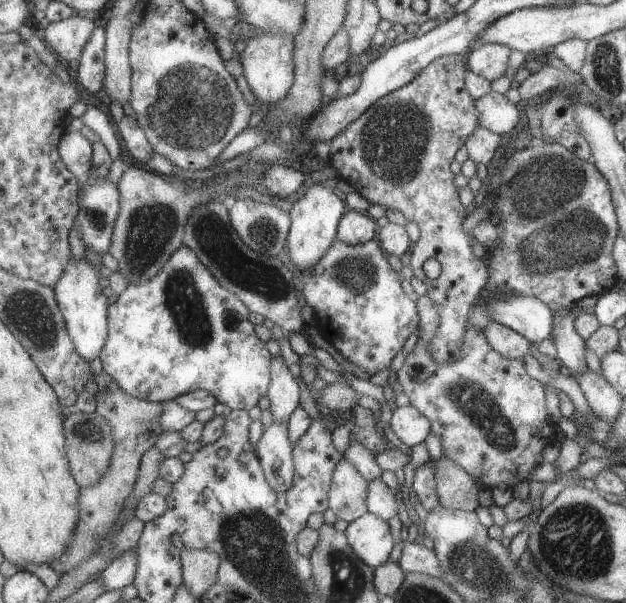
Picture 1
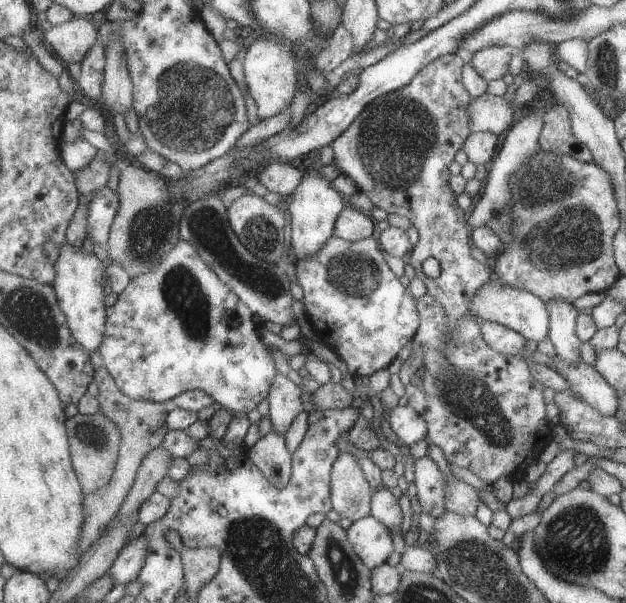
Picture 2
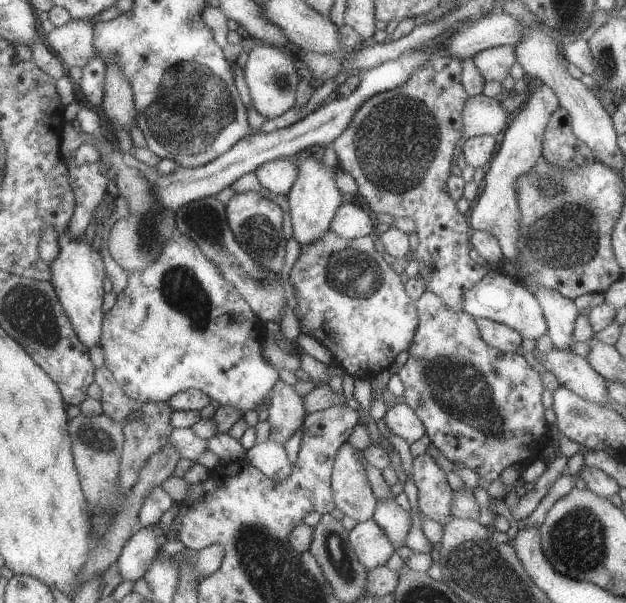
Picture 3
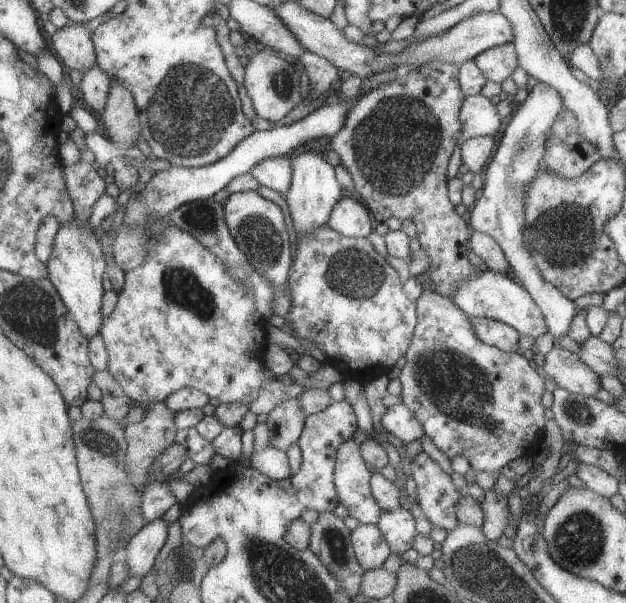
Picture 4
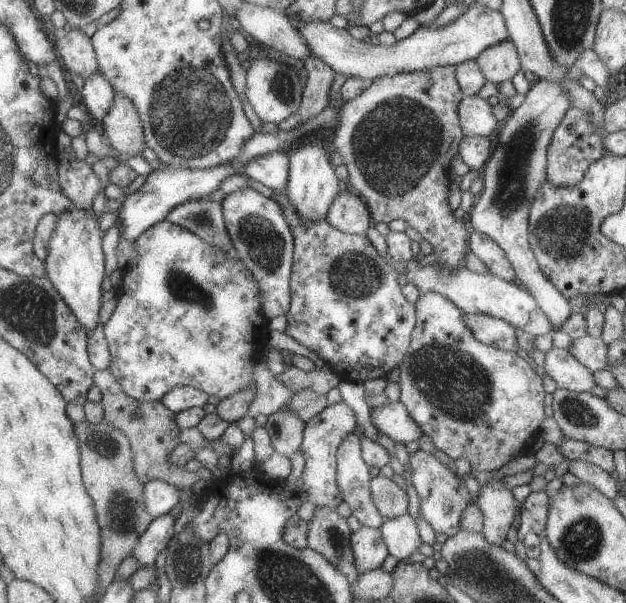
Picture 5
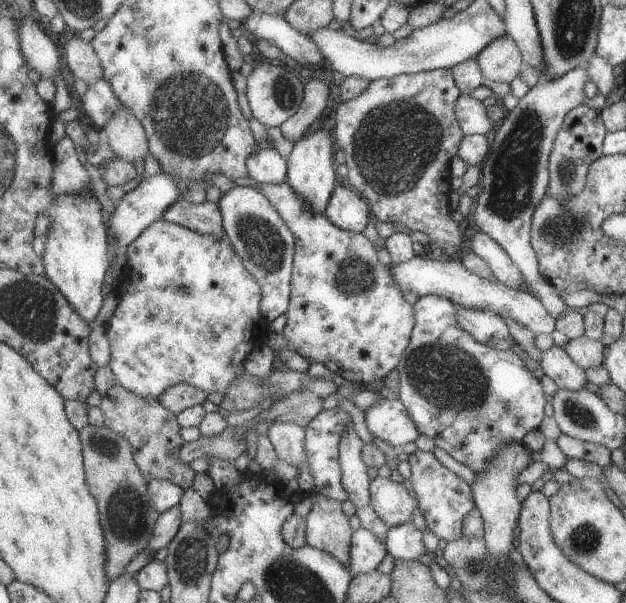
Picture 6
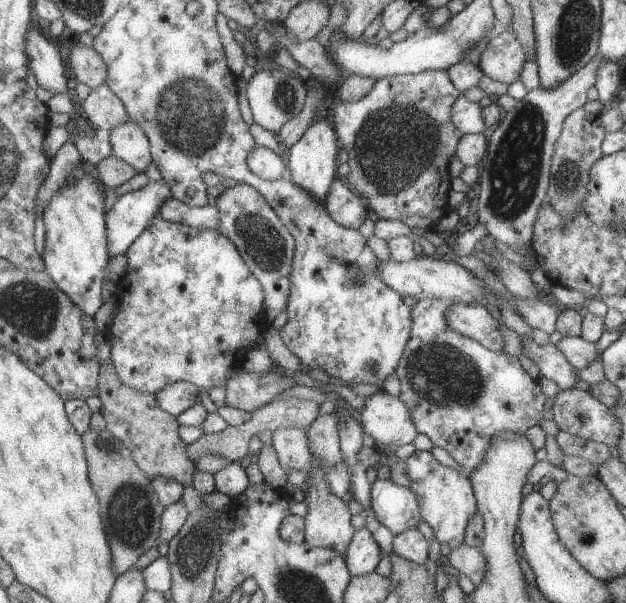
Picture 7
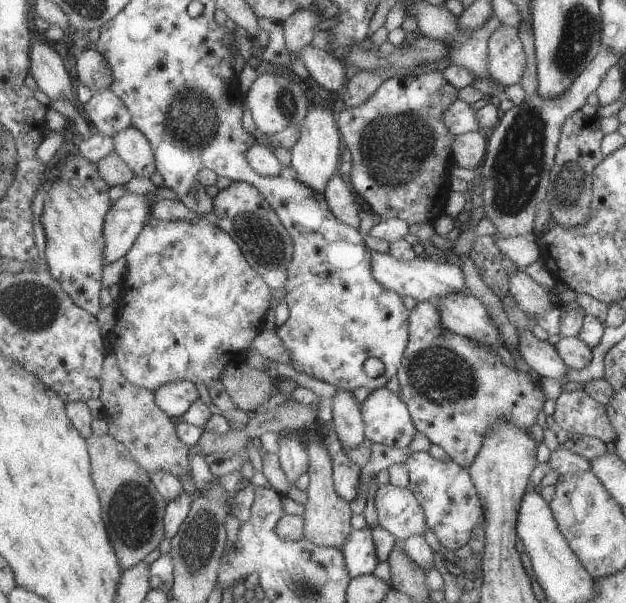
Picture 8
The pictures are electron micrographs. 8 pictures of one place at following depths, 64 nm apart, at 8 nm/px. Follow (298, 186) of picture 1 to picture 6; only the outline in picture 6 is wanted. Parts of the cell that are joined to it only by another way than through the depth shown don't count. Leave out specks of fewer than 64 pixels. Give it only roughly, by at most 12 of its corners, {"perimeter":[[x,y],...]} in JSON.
{"perimeter":[[274,147],[248,158],[258,183],[283,183],[289,159]]}

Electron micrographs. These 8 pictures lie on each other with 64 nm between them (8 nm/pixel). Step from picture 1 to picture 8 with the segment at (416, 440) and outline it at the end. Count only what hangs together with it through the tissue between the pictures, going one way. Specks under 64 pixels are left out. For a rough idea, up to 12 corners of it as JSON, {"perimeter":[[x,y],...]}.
{"perimeter":[[401,393],[363,406],[368,439],[403,450],[420,430]]}

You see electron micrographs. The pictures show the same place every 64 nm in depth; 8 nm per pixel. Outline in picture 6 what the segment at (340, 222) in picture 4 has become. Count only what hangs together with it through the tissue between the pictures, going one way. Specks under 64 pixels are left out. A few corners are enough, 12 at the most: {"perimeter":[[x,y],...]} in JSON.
{"perimeter":[[342,181],[327,213],[362,233],[375,222],[370,203]]}

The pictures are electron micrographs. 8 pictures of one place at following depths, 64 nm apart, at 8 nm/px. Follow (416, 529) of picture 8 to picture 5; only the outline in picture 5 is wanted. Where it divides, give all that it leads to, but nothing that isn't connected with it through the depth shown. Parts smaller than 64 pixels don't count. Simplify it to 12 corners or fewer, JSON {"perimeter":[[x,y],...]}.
{"perimeter":[[380,474],[373,495],[387,519],[410,512],[405,484]]}

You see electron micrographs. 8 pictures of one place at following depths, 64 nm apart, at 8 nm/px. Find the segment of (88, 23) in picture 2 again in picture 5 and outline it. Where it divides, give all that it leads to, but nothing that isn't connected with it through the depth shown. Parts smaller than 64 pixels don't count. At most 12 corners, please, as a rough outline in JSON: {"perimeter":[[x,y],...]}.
{"perimeter":[[57,29],[62,62],[89,79],[104,72],[93,37]]}

